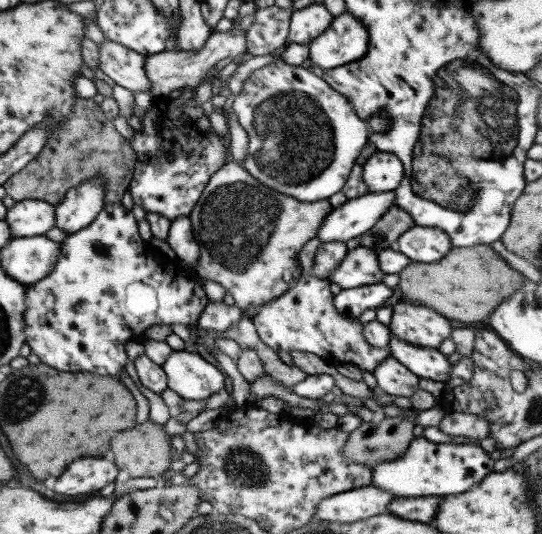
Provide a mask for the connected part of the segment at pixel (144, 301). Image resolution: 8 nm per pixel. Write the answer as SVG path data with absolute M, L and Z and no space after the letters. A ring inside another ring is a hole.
M121 203L105 205L89 225L67 234L60 243L53 268L37 282L27 285L25 290L25 344L45 366L65 373L87 371L119 379L119 373L125 373L125 365L128 363L127 354L123 350L125 340L138 338L151 325L184 323L195 326L207 305L205 292L190 277L188 281L188 277L179 273L175 279L171 279L171 273L163 271L163 265L155 257L151 245L138 234L138 223L131 211Z

